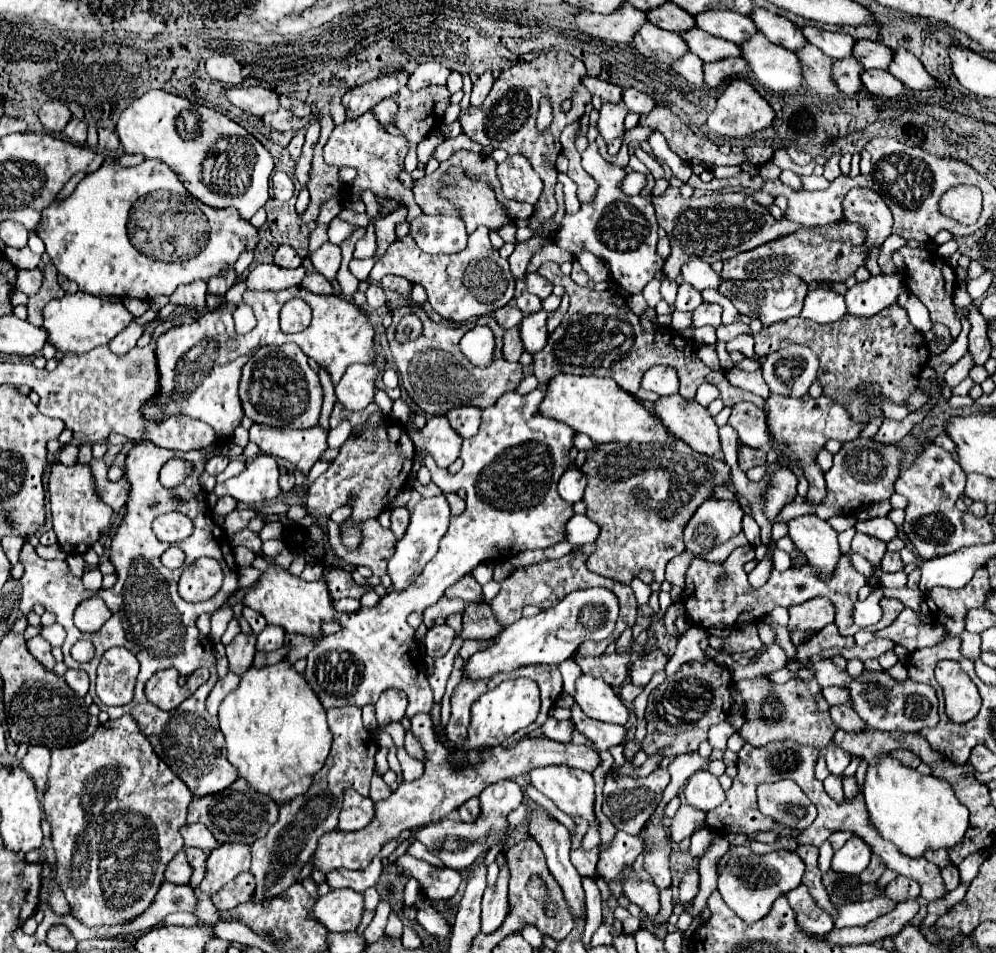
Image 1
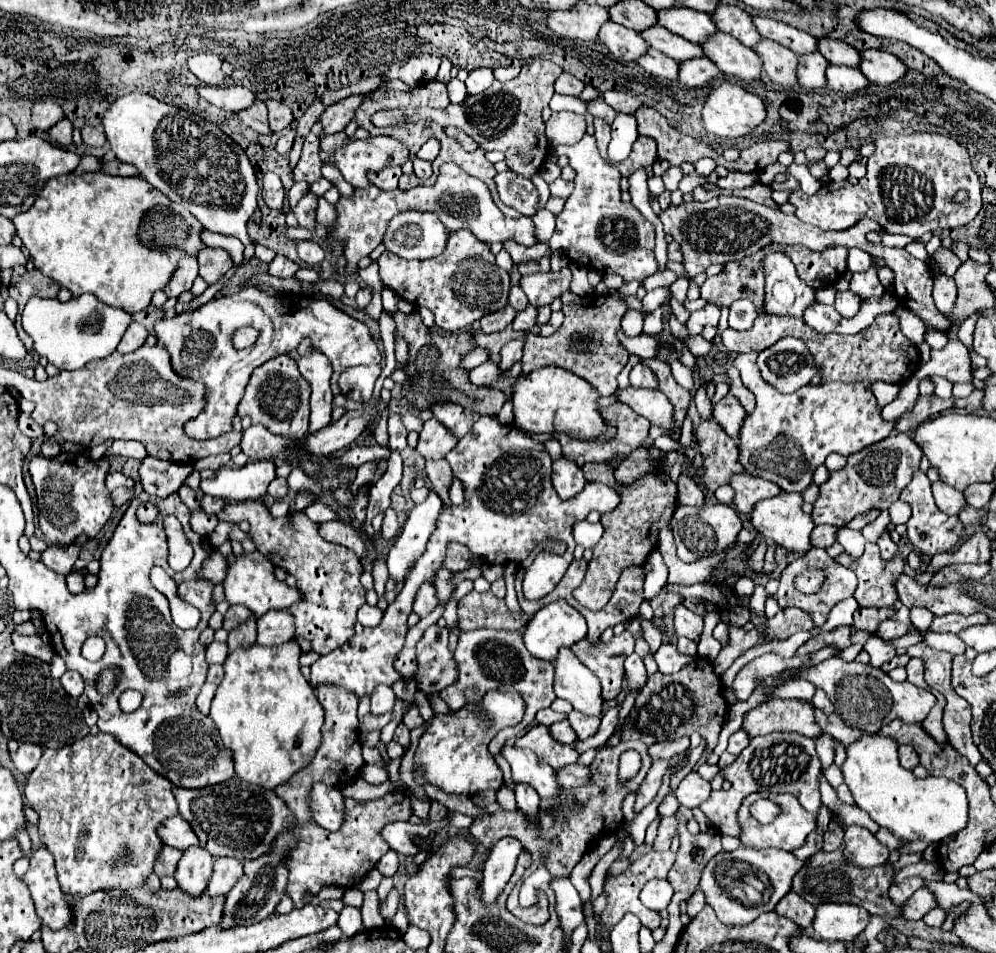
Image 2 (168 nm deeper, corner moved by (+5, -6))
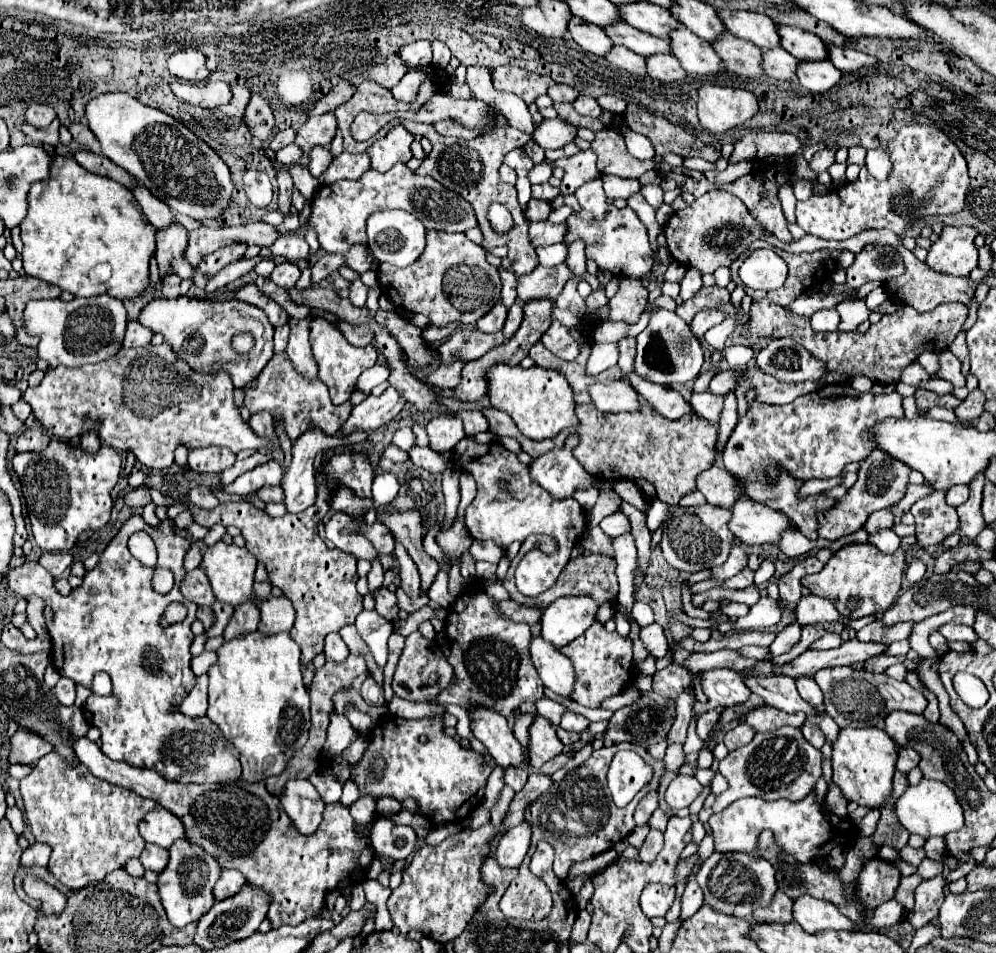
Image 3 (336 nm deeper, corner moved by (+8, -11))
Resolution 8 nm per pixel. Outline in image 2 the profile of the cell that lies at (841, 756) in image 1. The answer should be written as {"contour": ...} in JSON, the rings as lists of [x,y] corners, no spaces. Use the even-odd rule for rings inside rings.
{"contour":[[[822,733],[822,735],[816,739],[816,753],[818,753],[818,757],[820,757],[822,769],[828,769],[828,767],[834,763],[834,749],[836,749],[836,741],[830,739],[830,735]]]}

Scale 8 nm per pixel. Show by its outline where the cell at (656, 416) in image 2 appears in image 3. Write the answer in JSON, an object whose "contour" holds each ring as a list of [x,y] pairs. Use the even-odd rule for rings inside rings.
{"contour":[[[627,380],[617,382],[595,382],[589,388],[593,404],[601,412],[635,412],[641,408],[641,398],[633,392]]]}

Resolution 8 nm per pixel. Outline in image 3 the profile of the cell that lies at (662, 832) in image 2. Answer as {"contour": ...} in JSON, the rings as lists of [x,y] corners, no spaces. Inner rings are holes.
{"contour":[[[649,830],[641,850],[639,850],[639,860],[641,862],[651,862],[659,854],[659,848],[663,848],[663,832],[659,830]]]}

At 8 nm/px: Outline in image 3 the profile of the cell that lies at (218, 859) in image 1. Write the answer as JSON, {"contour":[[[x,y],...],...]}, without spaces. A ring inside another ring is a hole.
{"contour":[[[223,870],[219,882],[215,884],[215,900],[225,900],[229,896],[235,896],[243,884],[245,884],[243,874],[235,870]]]}

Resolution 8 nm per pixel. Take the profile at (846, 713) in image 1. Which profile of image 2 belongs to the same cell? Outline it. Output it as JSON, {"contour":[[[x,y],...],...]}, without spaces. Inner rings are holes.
{"contour":[[[818,689],[818,691],[816,691],[816,695],[814,695],[812,703],[814,703],[820,711],[824,711],[826,715],[828,715],[828,713],[834,713],[834,705],[830,703],[830,699],[826,697],[826,693],[824,693],[822,689]]]}

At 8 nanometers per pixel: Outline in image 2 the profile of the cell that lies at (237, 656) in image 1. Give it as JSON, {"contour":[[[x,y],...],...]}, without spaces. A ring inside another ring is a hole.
{"contour":[[[248,619],[246,623],[242,623],[242,627],[236,627],[234,631],[230,631],[228,637],[228,653],[236,651],[236,649],[248,649],[256,643],[256,619]]]}

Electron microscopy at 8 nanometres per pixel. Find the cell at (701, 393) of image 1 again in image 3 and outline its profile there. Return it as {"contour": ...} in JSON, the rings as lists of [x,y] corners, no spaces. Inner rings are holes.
{"contour":[[[727,370],[727,372],[719,372],[709,384],[709,390],[713,394],[719,394],[719,396],[725,396],[729,392],[735,390],[735,384],[737,384],[737,372],[733,370]]]}

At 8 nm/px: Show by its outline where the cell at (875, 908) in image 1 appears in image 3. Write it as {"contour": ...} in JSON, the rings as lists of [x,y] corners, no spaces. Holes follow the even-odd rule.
{"contour":[[[799,896],[793,900],[793,922],[807,932],[819,930],[855,930],[855,924],[847,920],[831,902],[815,900],[811,896]]]}

